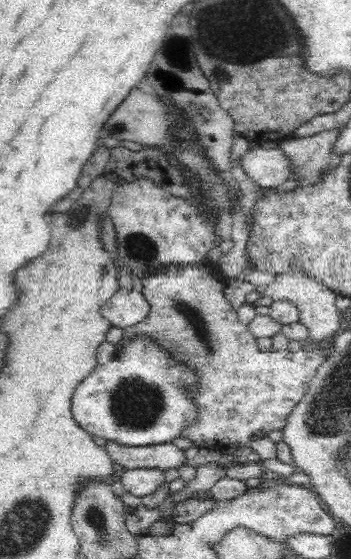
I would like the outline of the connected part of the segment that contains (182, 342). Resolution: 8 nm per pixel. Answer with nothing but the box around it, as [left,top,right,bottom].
[116,266,334,459]

